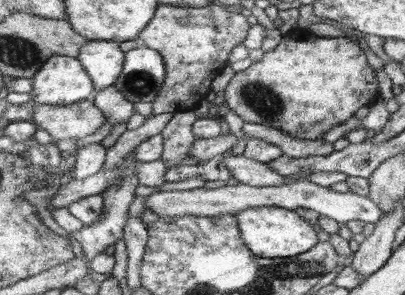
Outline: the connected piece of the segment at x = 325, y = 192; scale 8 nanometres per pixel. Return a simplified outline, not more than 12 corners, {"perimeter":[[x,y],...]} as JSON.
{"perimeter":[[305,178],[276,187],[153,190],[159,218],[214,217],[258,207],[312,209],[339,222],[376,223],[368,196]]}

